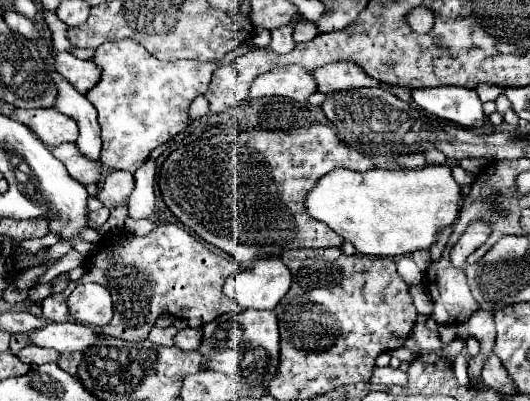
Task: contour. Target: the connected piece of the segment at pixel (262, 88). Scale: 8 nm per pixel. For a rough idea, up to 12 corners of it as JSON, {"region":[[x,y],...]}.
{"region":[[297,65],[259,75],[251,97],[277,95],[305,103],[317,93],[313,73]]}

